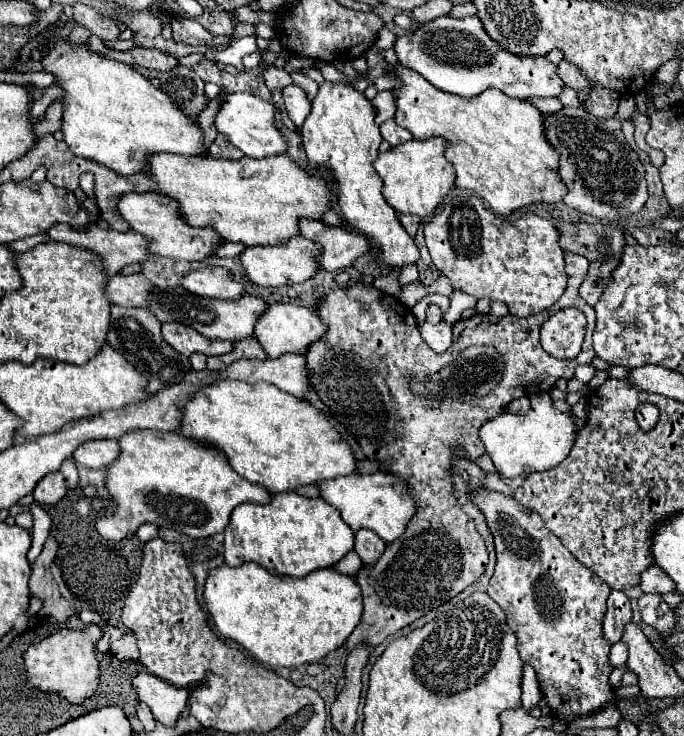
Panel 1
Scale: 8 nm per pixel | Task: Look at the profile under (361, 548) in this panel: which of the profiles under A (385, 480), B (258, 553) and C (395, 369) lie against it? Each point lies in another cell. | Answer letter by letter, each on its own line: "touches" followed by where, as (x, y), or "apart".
A: touches (372, 531)
B: touches (353, 540)
C: touches (378, 558)

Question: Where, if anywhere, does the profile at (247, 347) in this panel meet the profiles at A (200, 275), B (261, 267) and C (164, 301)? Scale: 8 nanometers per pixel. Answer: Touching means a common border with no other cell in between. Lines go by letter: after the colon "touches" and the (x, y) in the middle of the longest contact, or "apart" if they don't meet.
A: apart
B: apart
C: touches (243, 338)

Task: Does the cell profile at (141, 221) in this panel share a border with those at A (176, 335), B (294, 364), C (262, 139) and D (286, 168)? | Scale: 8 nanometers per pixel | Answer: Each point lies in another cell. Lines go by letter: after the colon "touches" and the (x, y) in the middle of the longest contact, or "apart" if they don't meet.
A: apart
B: apart
C: apart
D: touches (185, 221)

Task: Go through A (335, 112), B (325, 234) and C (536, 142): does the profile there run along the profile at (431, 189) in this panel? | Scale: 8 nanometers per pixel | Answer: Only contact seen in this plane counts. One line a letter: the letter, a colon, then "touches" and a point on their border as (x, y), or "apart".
A: touches (382, 186)
B: apart
C: touches (443, 154)

